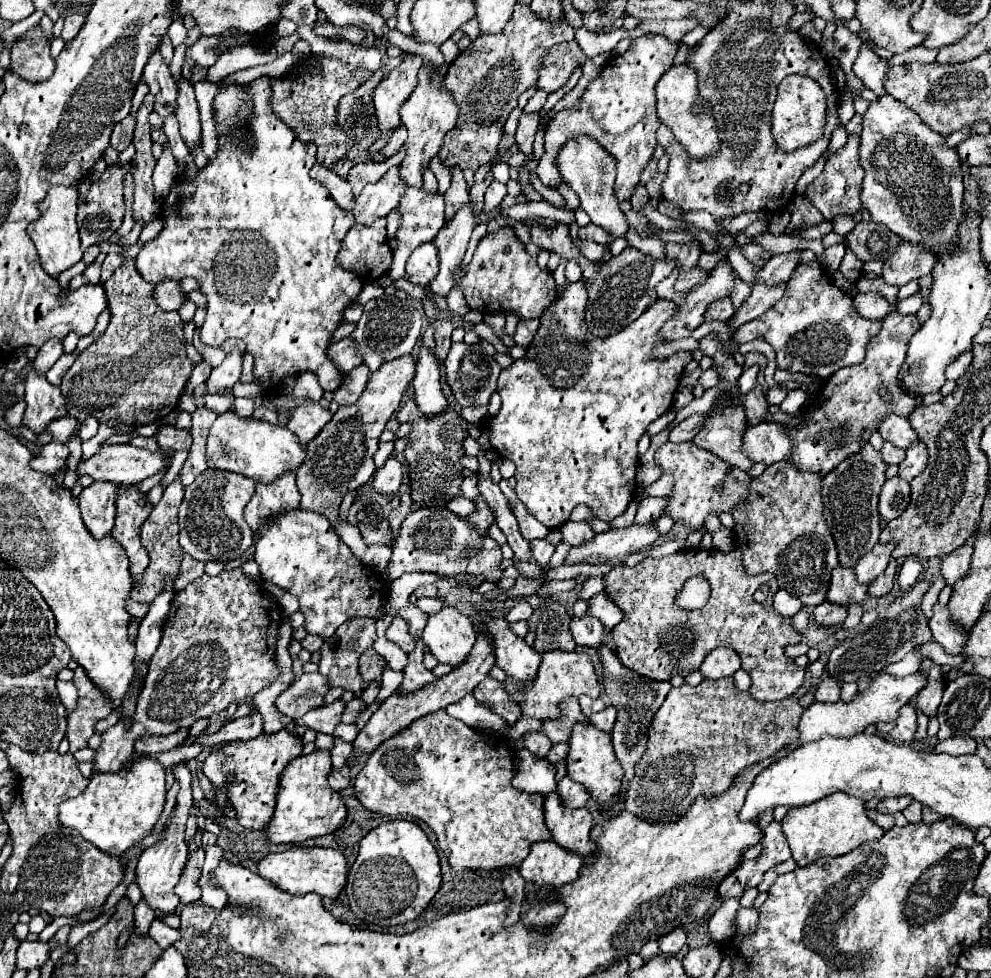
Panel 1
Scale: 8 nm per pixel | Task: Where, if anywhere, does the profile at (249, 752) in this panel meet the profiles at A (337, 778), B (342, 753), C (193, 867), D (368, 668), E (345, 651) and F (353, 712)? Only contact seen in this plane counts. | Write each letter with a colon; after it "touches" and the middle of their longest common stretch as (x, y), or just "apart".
A: apart
B: apart
C: apart
D: apart
E: apart
F: apart

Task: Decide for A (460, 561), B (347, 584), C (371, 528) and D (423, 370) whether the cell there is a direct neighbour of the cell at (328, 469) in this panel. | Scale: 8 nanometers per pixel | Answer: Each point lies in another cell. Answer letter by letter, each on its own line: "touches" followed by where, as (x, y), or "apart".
A: touches (390, 558)
B: touches (339, 536)
C: touches (362, 536)
D: touches (415, 368)

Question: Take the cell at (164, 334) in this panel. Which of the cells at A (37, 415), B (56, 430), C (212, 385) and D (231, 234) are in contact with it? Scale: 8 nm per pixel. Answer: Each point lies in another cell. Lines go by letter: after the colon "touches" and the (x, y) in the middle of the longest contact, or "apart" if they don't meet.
A: touches (64, 399)
B: touches (74, 419)
C: apart
D: touches (140, 274)

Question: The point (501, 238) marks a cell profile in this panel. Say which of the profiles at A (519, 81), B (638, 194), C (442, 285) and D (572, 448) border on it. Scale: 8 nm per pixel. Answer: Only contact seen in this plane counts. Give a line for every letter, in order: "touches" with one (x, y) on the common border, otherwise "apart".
A: apart
B: apart
C: touches (453, 273)
D: touches (549, 305)

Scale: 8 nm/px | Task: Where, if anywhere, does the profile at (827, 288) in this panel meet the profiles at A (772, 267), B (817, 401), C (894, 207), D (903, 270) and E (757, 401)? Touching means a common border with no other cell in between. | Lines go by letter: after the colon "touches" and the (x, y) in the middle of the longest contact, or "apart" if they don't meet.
A: touches (793, 271)
B: touches (864, 354)
C: apart
D: apart
E: apart

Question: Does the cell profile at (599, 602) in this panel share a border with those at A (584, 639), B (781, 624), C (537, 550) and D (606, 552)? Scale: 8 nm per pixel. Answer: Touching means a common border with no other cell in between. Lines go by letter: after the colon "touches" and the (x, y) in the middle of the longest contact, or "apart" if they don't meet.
A: touches (598, 619)
B: touches (617, 606)
C: apart
D: apart

